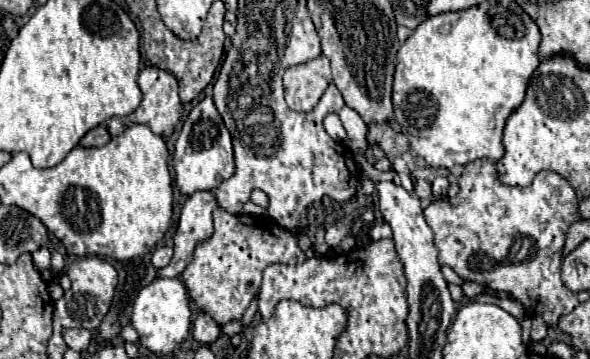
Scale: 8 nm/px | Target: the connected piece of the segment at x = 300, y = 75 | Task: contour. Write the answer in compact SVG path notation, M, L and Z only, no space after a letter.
M318 55L308 63L288 67L284 71L288 107L294 111L312 111L328 83L332 83L332 73L326 55Z

